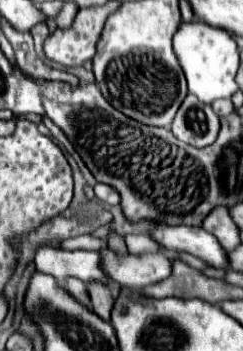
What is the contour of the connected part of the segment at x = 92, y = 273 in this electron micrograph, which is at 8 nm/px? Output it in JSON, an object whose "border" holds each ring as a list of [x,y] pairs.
{"border":[[[39,245],[35,249],[35,265],[39,271],[53,275],[61,287],[65,287],[67,277],[79,277],[85,283],[109,283],[99,267],[99,255],[95,251],[65,251]]]}

